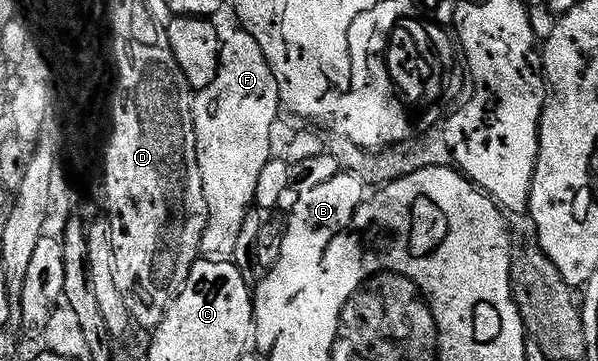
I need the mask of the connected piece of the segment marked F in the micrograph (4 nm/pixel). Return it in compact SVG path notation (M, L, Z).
M246 31L232 33L223 38L220 47L220 66L218 75L210 87L199 90L192 99L192 122L196 132L196 150L198 167L202 171L202 191L206 195L208 208L208 226L202 235L200 252L208 259L228 259L233 256L238 244L238 235L242 234L242 225L256 200L256 188L259 175L268 161L273 159L272 128L276 125L276 116L282 113L280 92L274 71L262 55L262 47Z

